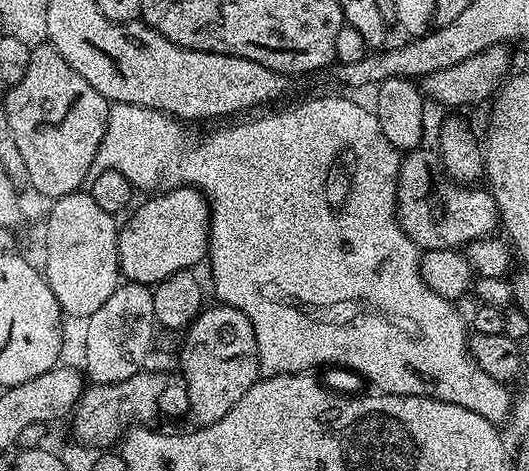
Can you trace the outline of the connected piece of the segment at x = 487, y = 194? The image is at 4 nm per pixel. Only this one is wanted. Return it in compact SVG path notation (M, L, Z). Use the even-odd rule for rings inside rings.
M413 149L400 161L396 182L396 220L400 222L400 228L406 233L406 237L410 237L410 241L414 241L421 252L447 247L463 249L469 243L489 238L495 232L492 230L500 223L500 211L496 208L492 192L480 185L465 185L451 179L444 171L439 154L435 150L424 150Z

